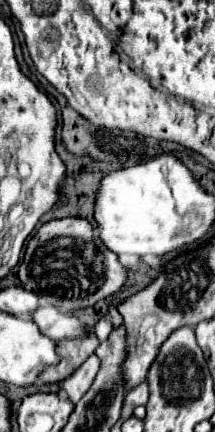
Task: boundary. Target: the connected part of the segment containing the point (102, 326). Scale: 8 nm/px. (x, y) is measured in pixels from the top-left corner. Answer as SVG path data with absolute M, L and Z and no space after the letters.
M103 316L103 318L95 324L95 334L97 334L99 340L107 340L107 336L109 336L111 330L113 330L113 322L111 322L107 316Z

